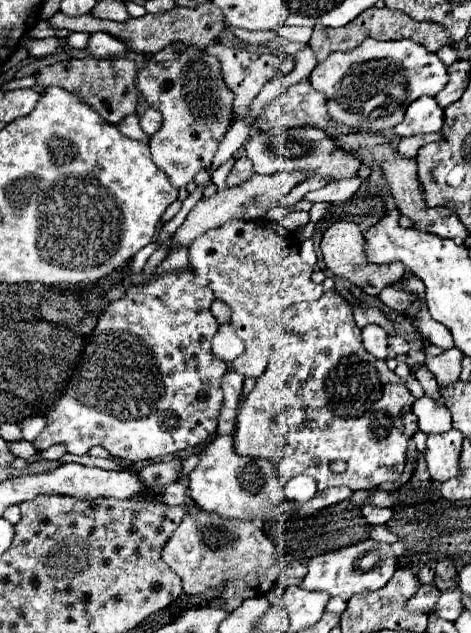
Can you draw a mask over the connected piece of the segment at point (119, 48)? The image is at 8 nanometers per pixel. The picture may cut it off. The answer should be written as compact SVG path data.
M95 32L91 34L91 40L89 40L89 46L91 54L99 56L99 58L115 58L115 56L121 56L125 54L129 48L123 44L123 40L117 40L115 36L107 34L107 32Z

